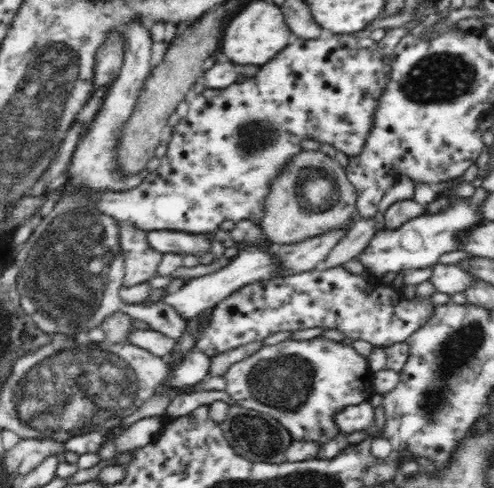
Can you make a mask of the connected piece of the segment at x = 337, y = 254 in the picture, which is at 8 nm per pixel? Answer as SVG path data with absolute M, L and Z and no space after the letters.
M356 218L355 224L338 240L336 246L320 264L321 268L336 268L346 264L348 260L356 259L375 234L375 226L375 218Z

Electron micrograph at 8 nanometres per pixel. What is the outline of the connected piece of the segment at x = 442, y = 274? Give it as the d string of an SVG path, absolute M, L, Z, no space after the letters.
M440 262L432 266L429 281L436 287L436 290L450 295L456 292L464 293L464 290L470 288L477 279L472 273L464 271L460 265L445 265Z

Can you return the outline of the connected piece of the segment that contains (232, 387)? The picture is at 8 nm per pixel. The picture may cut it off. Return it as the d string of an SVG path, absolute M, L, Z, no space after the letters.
M321 337L310 340L286 339L274 345L264 345L252 356L233 364L223 374L226 379L225 391L233 400L233 404L269 414L288 429L293 442L311 440L317 442L320 447L330 442L340 431L334 421L336 412L370 401L375 394L375 388L369 384L372 376L373 372L366 357L358 354L352 345Z

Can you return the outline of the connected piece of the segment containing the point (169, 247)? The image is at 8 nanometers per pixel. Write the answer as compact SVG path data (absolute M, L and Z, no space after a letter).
M150 230L146 231L146 233L148 233L150 247L161 254L172 252L172 254L204 256L212 248L212 243L210 243L210 239L206 235L172 230Z

